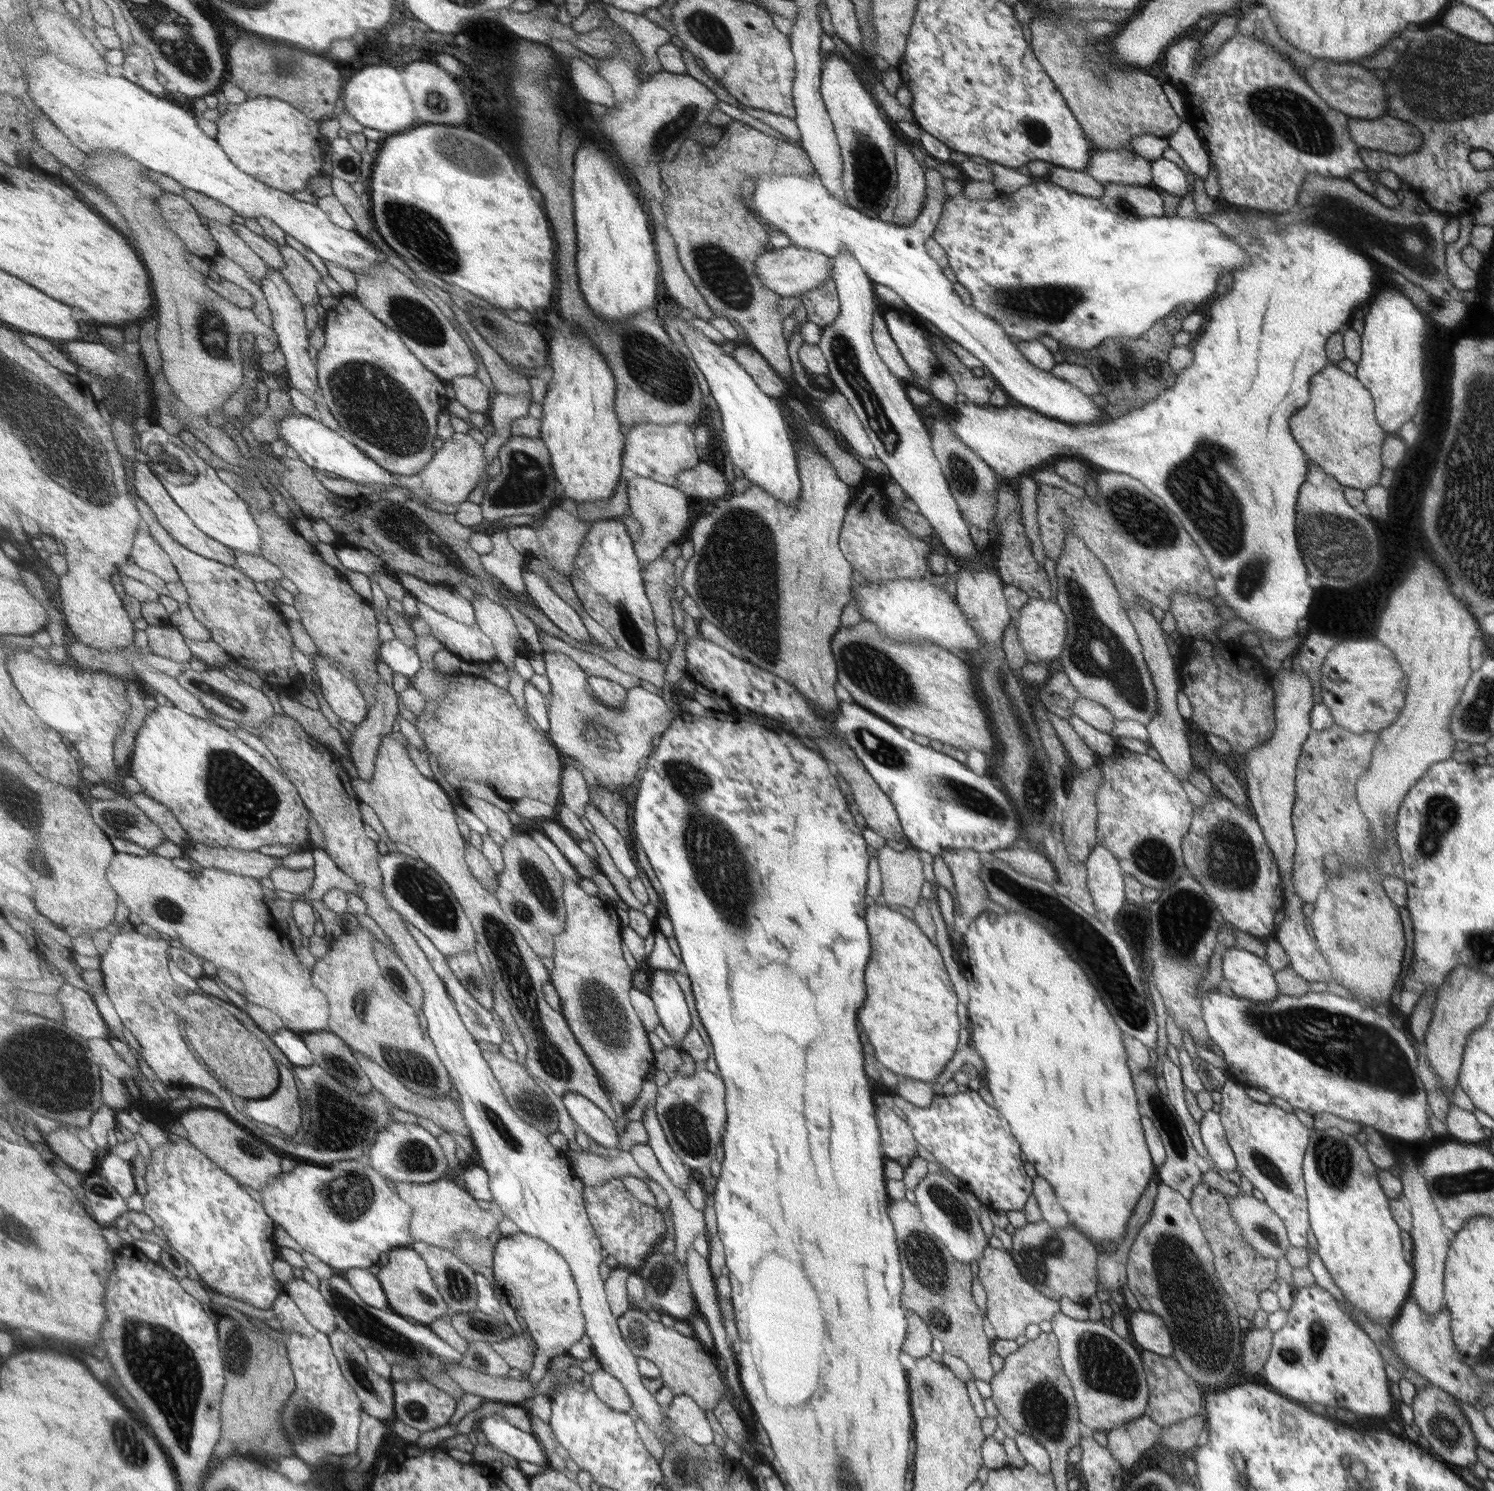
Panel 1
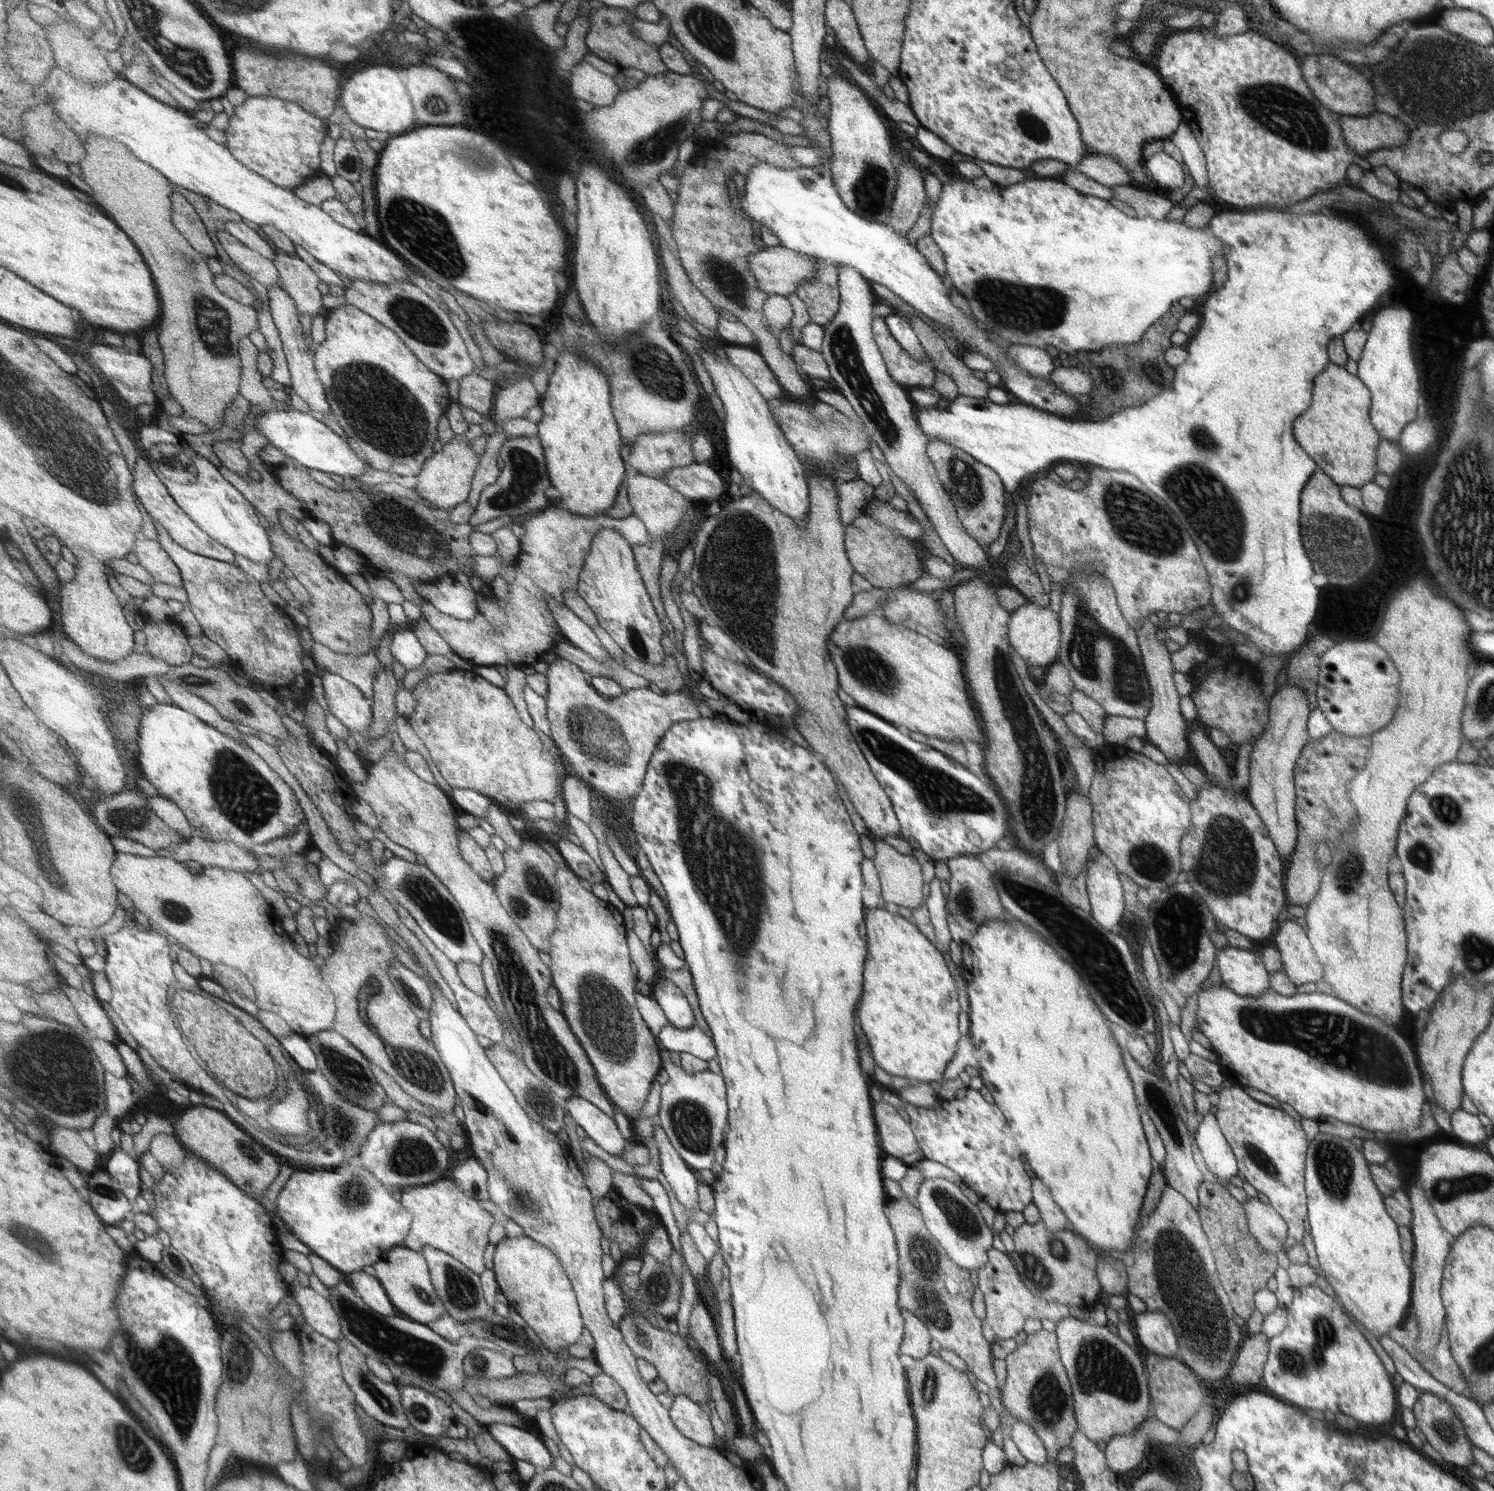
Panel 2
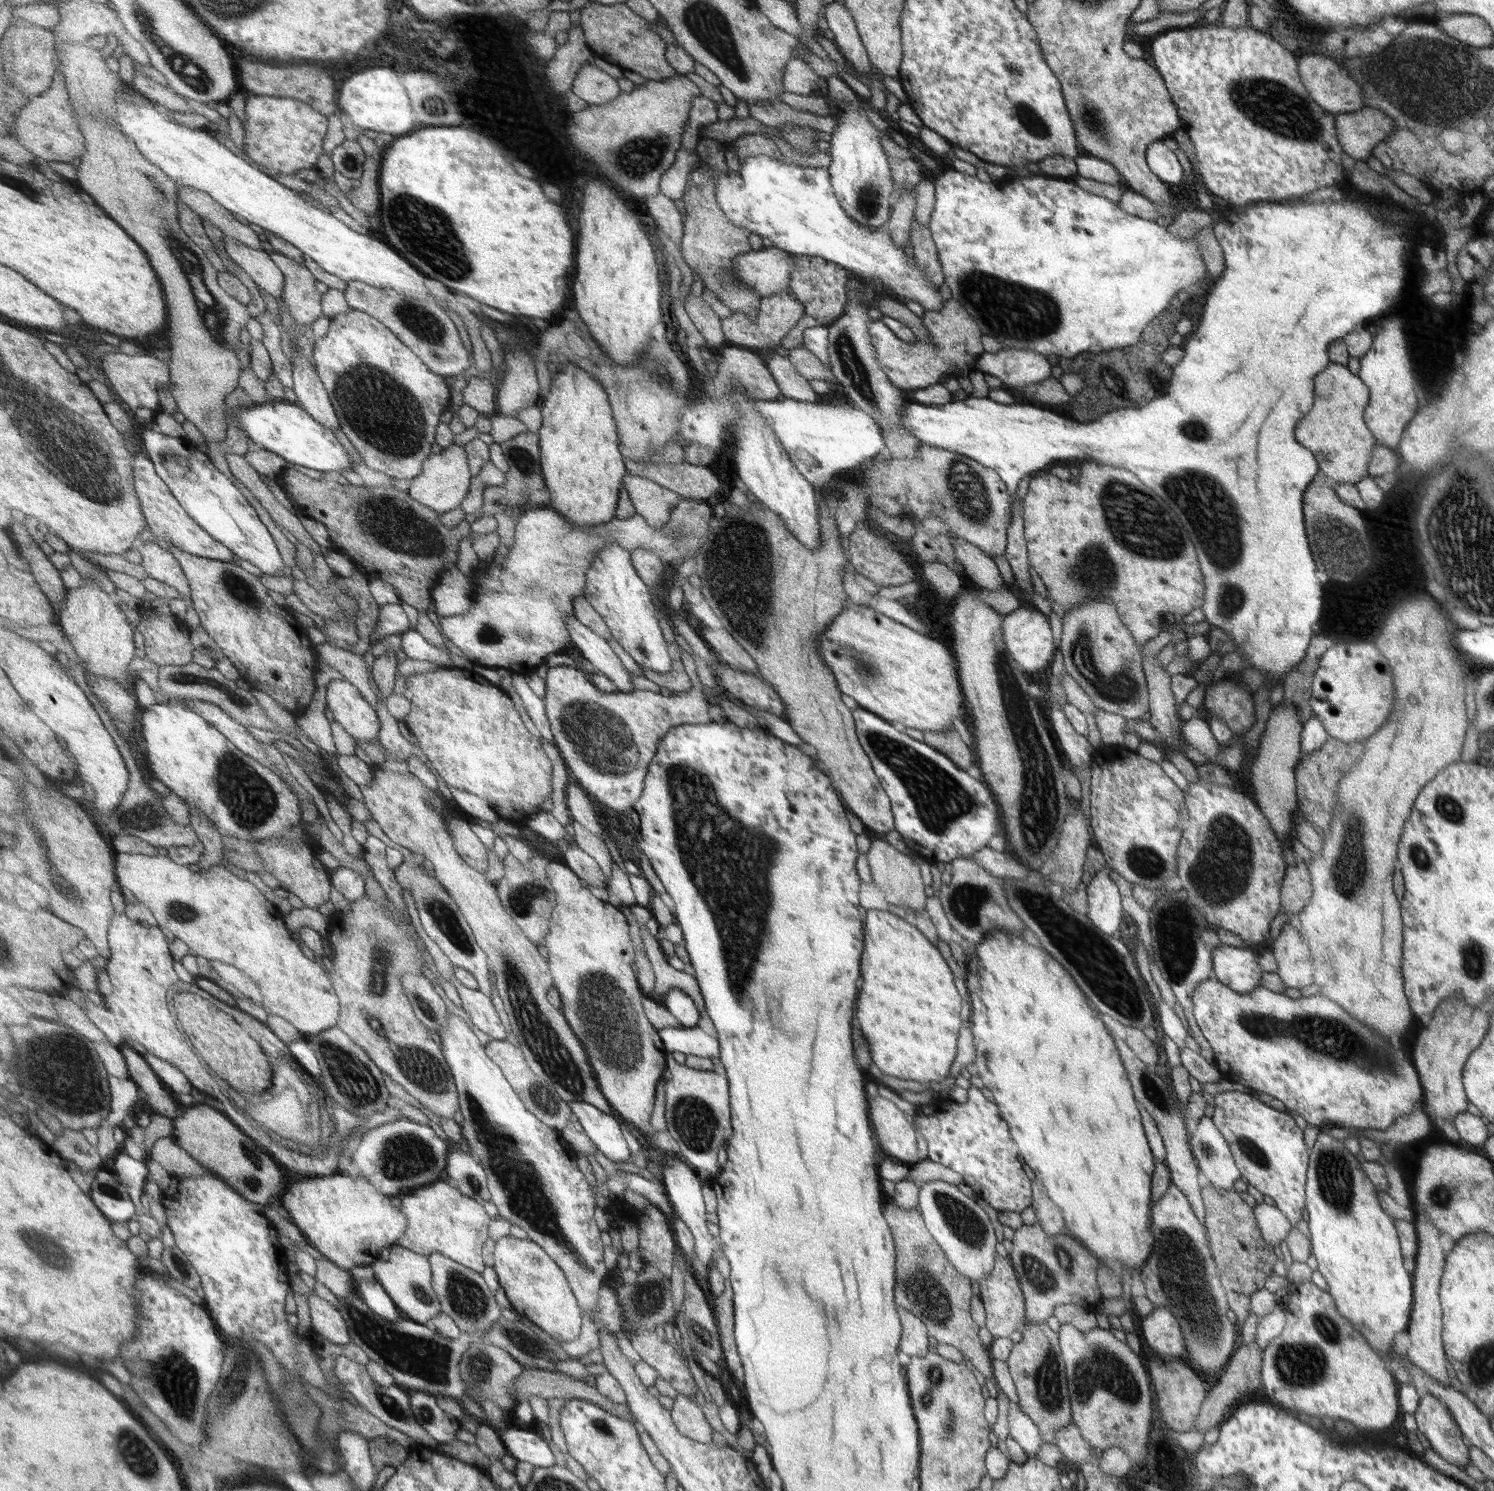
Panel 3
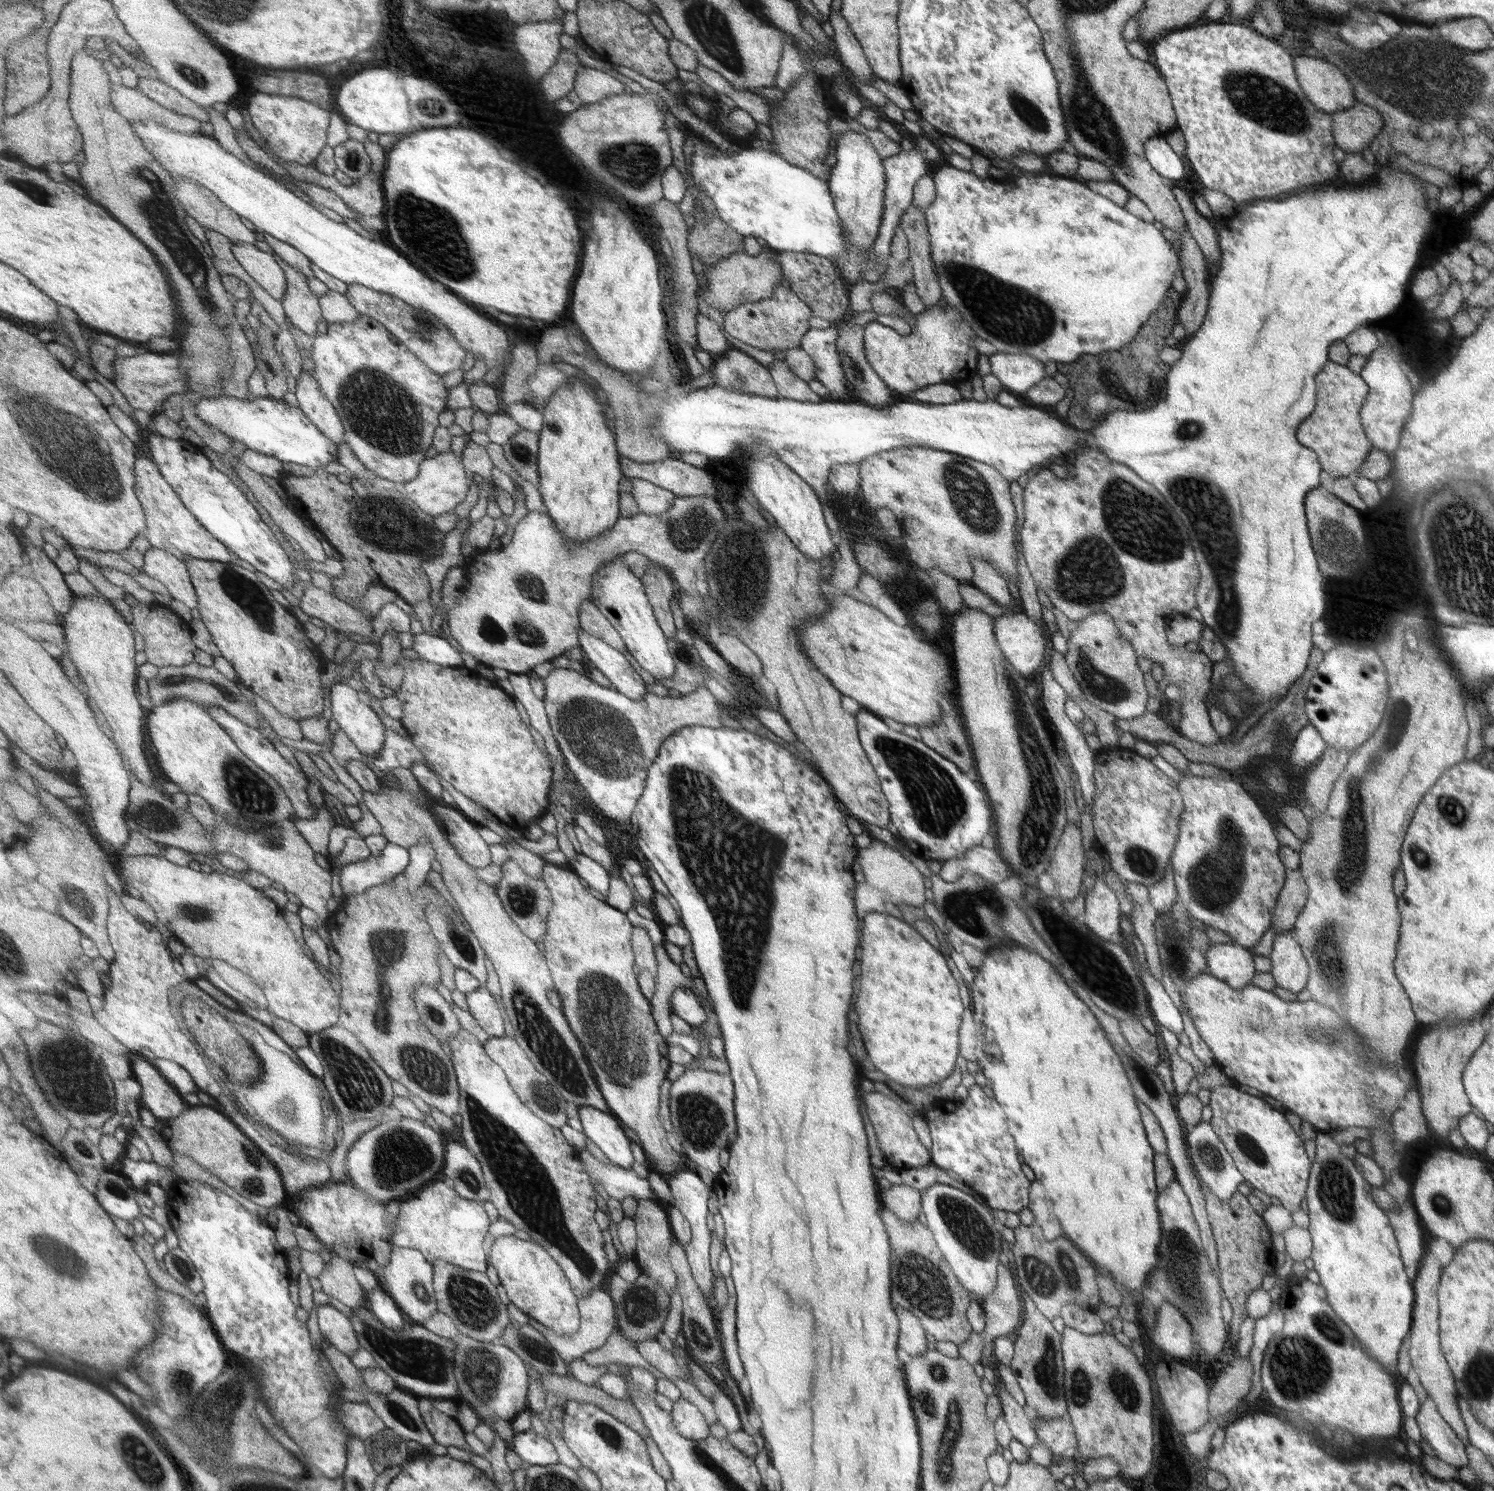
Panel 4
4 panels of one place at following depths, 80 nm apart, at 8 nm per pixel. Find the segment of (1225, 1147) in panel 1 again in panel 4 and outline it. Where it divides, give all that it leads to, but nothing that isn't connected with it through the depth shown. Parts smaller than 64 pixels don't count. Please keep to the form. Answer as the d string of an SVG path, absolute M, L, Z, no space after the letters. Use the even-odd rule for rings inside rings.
M1201 1121L1197 1123L1191 1130L1185 1133L1185 1142L1187 1142L1186 1152L1187 1158L1191 1166L1194 1168L1196 1175L1201 1182L1219 1199L1227 1200L1235 1194L1237 1185L1244 1182L1244 1177L1236 1168L1235 1162L1231 1158L1231 1154L1225 1149L1225 1145L1216 1131L1208 1122Z

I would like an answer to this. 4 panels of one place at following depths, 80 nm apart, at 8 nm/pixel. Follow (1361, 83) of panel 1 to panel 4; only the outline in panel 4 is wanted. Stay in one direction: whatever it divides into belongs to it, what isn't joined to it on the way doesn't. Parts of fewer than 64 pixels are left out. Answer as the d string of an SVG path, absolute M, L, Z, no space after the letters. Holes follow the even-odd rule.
M1300 55L1293 58L1293 68L1305 97L1321 112L1347 110L1357 102L1348 78L1335 65Z

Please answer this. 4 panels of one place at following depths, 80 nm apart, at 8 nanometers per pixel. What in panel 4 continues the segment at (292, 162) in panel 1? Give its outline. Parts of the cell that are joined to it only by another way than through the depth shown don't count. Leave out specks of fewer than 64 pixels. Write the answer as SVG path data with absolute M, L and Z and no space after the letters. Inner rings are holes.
M261 93L251 98L248 110L255 129L266 141L262 149L278 164L297 162L305 166L313 165L317 156L327 146L327 130L331 120L331 112L327 109L298 97Z

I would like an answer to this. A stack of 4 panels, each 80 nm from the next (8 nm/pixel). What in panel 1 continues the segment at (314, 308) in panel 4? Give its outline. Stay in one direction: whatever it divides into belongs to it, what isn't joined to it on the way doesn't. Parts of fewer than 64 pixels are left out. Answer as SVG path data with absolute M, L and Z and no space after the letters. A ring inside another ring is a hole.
M285 245L280 247L287 266L280 270L287 279L287 282L294 288L296 295L305 305L313 305L321 298L317 292L317 284L323 280L322 274L317 267L296 248Z

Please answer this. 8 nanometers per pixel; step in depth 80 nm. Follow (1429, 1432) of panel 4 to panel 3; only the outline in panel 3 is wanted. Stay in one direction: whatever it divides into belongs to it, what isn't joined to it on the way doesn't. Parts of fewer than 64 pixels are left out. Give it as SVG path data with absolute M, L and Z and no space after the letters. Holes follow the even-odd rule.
M1429 1394L1418 1397L1418 1405L1412 1415L1416 1428L1428 1440L1430 1449L1445 1462L1457 1467L1470 1464L1468 1444L1440 1400Z

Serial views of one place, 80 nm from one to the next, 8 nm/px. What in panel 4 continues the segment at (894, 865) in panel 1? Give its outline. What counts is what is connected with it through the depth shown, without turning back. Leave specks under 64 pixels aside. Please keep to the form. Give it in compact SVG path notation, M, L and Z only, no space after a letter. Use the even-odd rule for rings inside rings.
M873 838L866 848L858 849L857 862L863 872L864 882L879 890L884 902L890 902L896 906L898 904L917 908L924 906L923 876L908 859L901 856L897 848L887 848L881 841Z

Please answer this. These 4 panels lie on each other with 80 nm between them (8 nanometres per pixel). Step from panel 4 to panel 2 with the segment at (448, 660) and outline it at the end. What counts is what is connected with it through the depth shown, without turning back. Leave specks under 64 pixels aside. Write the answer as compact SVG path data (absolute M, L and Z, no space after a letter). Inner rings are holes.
M412 628L393 632L390 653L407 671L417 669L427 658L427 651Z

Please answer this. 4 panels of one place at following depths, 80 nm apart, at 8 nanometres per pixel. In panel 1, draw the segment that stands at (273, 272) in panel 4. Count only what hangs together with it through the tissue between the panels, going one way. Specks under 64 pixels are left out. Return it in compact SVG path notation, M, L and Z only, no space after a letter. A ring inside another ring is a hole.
M207 220L210 233L218 241L221 254L242 266L250 275L263 281L268 273L268 264L241 238L232 225Z

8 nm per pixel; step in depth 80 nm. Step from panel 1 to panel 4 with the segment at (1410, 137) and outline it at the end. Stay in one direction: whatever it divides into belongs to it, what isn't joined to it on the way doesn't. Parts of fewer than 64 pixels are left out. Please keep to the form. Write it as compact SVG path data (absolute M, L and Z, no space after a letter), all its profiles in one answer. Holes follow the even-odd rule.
M1358 101L1347 110L1330 113L1330 117L1336 145L1344 153L1361 154L1384 127L1381 113Z

